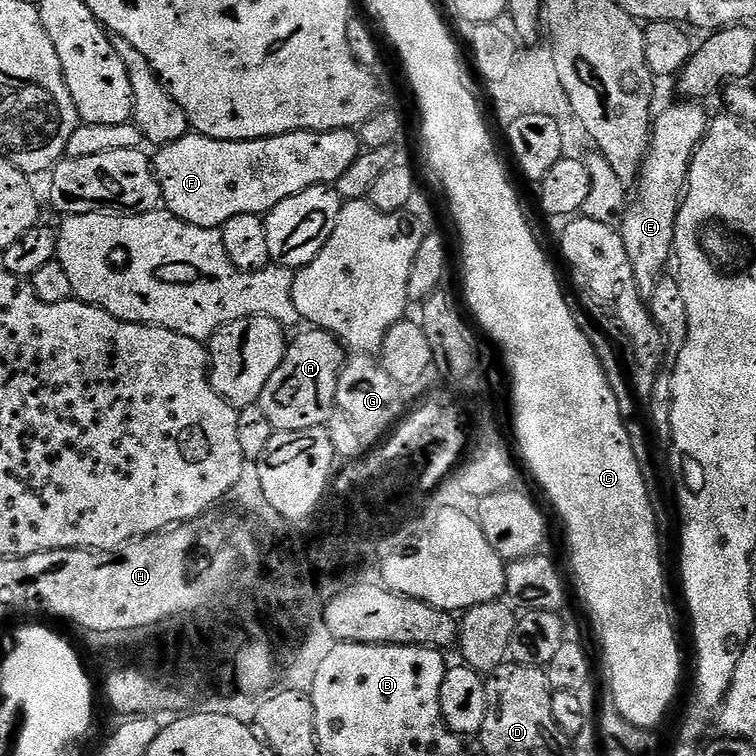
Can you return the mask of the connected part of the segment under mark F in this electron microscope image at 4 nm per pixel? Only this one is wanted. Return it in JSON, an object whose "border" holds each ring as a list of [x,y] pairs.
{"border":[[[351,128],[329,132],[287,132],[281,136],[267,136],[265,140],[215,140],[209,136],[189,134],[178,142],[163,145],[154,156],[156,177],[160,183],[163,207],[187,224],[203,228],[223,228],[230,218],[241,214],[267,214],[278,202],[306,190],[310,186],[335,185],[346,166],[362,151],[360,137]]]}

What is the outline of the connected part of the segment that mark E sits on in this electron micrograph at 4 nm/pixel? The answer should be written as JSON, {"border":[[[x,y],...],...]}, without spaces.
{"border":[[[680,102],[684,104],[672,104],[669,108],[659,109],[658,115],[652,121],[652,138],[648,141],[648,153],[644,156],[644,165],[640,167],[640,179],[634,195],[625,211],[623,220],[618,225],[618,231],[622,242],[626,246],[626,255],[630,257],[630,266],[634,270],[634,282],[640,291],[644,301],[654,294],[654,286],[665,275],[670,261],[673,259],[672,243],[674,242],[674,222],[678,218],[680,202],[684,198],[684,184],[688,181],[688,167],[692,161],[692,155],[697,146],[702,142],[704,135],[708,133],[710,116],[700,109],[696,102]]]}

